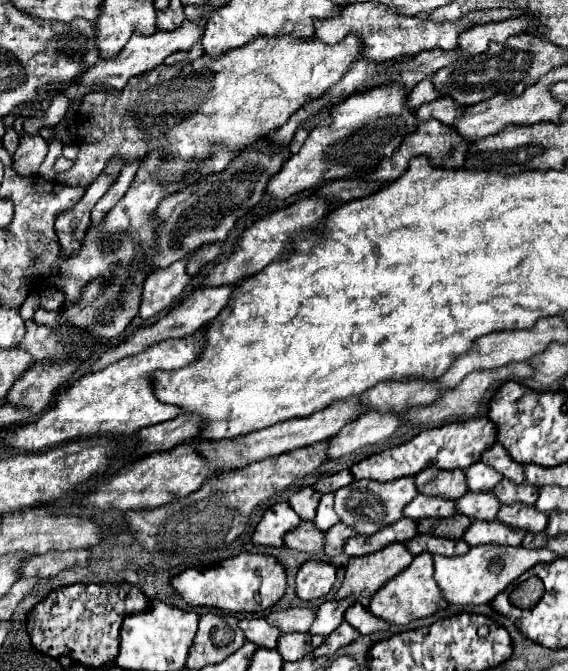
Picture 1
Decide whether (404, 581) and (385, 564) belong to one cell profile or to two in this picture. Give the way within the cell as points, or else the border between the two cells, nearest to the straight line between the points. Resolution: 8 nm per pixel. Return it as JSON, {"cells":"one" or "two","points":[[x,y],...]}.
{"cells":"two","points":[[369,607],[372,597],[377,593],[377,590],[387,580],[390,580],[393,576],[407,568],[413,561],[414,556]]}

